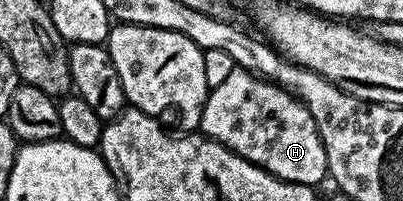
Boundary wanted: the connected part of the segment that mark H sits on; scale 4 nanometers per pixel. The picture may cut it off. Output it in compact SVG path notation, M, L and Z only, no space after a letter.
M236 69L222 85L208 90L198 130L286 183L316 185L328 178L323 142L307 106L252 71Z

